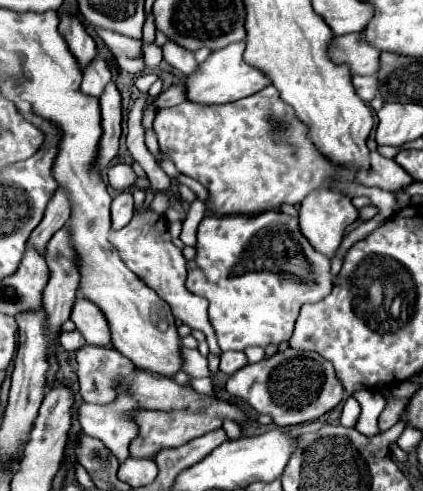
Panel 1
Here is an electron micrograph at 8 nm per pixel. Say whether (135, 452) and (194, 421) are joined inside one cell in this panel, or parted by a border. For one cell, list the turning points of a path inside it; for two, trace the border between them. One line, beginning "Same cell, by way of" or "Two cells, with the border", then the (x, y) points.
Same cell, by way of (156, 437), (181, 428), (189, 421)

